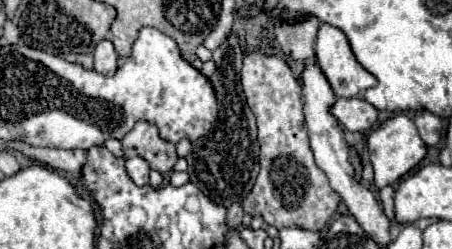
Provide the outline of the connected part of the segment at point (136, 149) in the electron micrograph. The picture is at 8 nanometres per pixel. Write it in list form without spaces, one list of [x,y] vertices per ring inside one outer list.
[[[138,121],[134,129],[122,139],[124,155],[132,157],[138,155],[148,161],[150,169],[168,175],[178,161],[176,145],[172,141],[162,141],[158,127],[150,125],[148,121]]]

